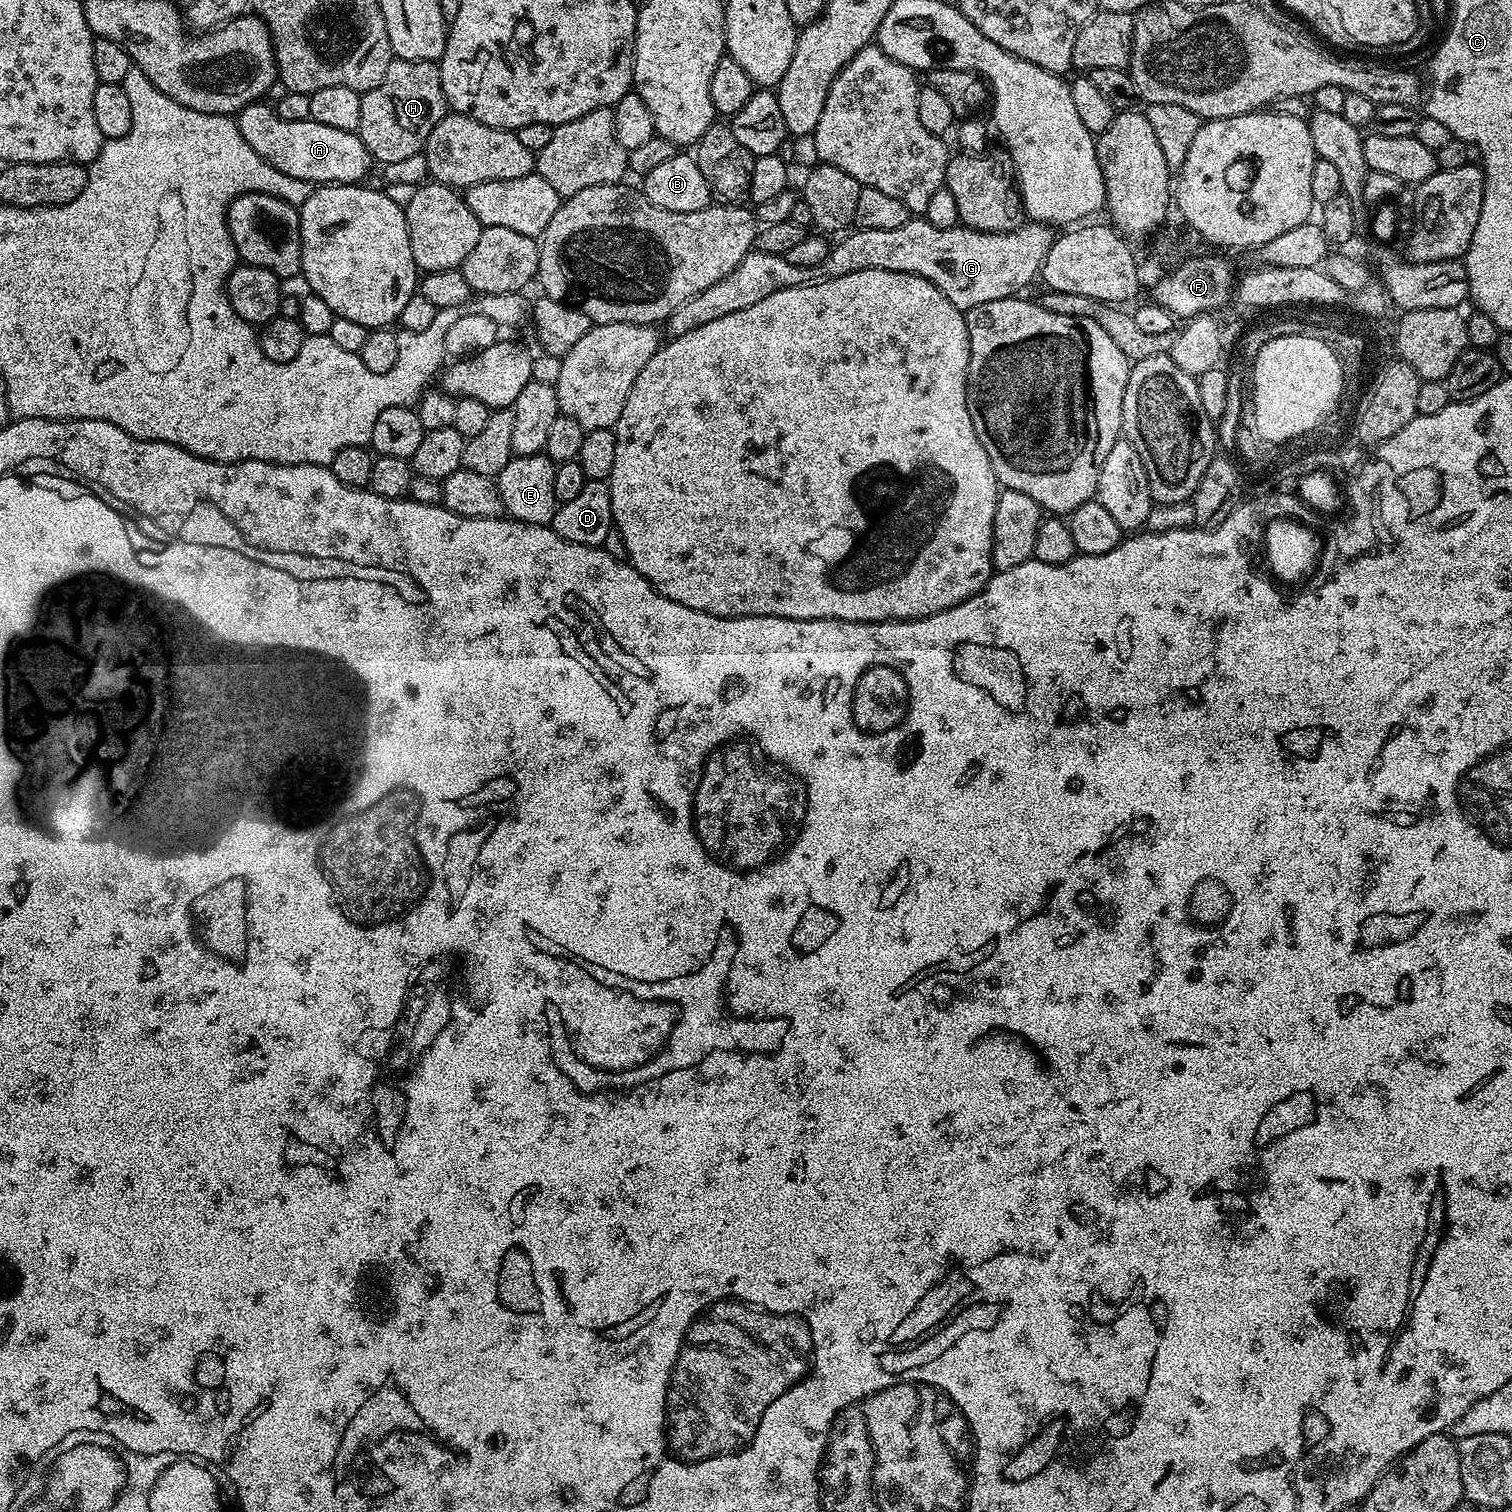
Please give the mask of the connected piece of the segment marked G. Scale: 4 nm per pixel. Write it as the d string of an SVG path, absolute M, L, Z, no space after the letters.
M909 218L894 230L856 228L841 235L837 239L840 241L829 247L826 258L813 268L794 266L787 256L753 250L746 254L741 264L734 266L730 274L726 274L726 278L718 278L714 286L682 302L666 321L667 335L681 336L690 330L698 330L698 326L706 326L706 322L714 322L714 318L747 310L762 302L762 298L778 294L778 290L842 278L842 274L858 274L858 270L894 270L921 276L938 286L954 306L967 310L982 306L982 302L998 302L998 298L1023 293L1023 288L1039 277L1053 239L1054 232L1049 225L1035 222L1021 223L1012 232L979 232L963 226L939 228L930 226L930 222L923 218Z

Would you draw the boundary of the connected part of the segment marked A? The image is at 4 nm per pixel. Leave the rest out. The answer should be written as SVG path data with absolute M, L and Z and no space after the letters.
M268 102L248 104L235 117L242 138L254 154L258 154L274 170L290 174L290 178L302 178L314 186L325 184L359 184L365 178L368 167L374 164L362 138L355 132L338 130L335 126L322 126L311 118L302 122L286 122L278 118L275 107Z

